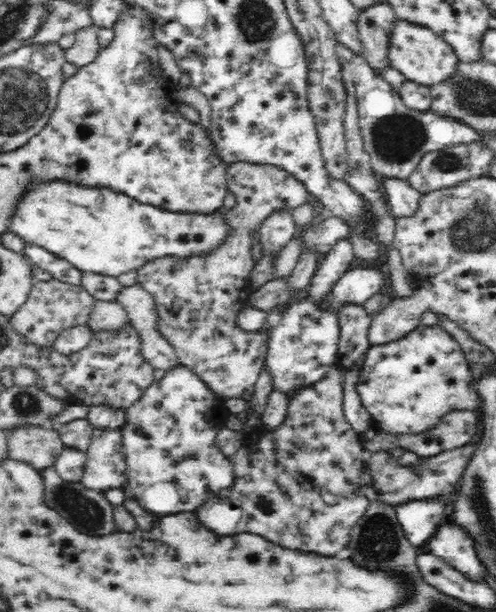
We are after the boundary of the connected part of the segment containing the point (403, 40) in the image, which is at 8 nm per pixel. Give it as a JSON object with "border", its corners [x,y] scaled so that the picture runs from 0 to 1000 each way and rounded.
{"border":[[[798,31],[788,41],[780,93],[786,105],[810,118],[821,131],[843,134],[863,144],[907,124],[923,98],[915,82],[869,46],[806,31]]]}

